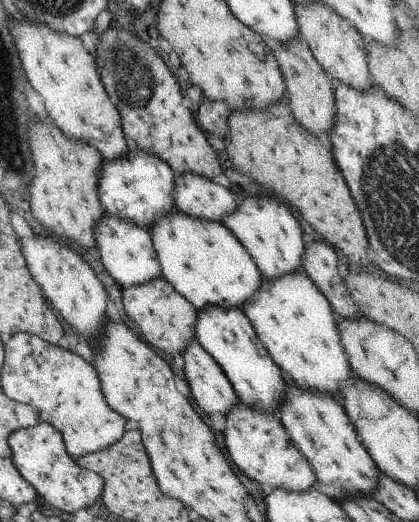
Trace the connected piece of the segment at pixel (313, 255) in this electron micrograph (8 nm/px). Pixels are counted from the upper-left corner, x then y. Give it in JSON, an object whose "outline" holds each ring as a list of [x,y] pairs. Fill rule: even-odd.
{"outline":[[[307,238],[305,242],[301,271],[324,295],[338,319],[356,318],[358,311],[355,303],[349,296],[343,279],[338,275],[336,253],[324,241]]]}

